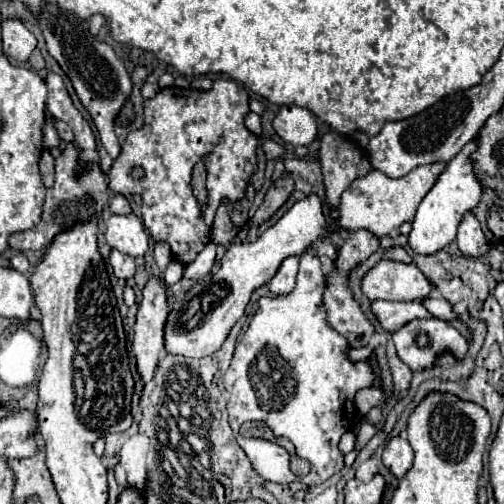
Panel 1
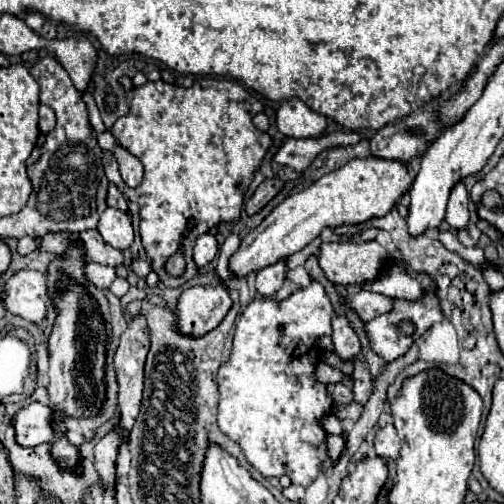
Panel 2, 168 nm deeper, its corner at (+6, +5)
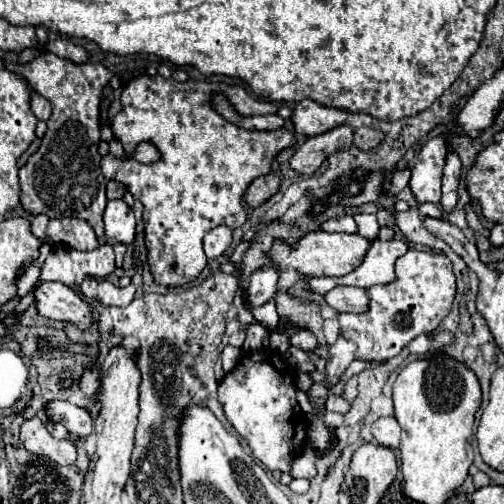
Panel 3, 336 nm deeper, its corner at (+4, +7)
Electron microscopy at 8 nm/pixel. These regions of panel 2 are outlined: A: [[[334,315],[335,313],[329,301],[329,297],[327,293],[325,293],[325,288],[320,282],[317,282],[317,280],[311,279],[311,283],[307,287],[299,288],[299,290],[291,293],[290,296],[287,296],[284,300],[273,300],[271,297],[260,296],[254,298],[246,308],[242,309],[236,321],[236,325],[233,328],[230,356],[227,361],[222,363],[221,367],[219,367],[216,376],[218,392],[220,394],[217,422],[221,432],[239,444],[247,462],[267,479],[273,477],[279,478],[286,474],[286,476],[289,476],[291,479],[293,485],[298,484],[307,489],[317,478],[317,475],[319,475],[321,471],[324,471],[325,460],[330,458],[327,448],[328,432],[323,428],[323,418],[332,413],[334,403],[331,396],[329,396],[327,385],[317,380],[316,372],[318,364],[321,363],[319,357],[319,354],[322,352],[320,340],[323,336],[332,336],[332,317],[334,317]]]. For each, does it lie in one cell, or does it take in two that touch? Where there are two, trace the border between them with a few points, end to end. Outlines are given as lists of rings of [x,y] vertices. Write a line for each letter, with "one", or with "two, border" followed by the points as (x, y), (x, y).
A: one

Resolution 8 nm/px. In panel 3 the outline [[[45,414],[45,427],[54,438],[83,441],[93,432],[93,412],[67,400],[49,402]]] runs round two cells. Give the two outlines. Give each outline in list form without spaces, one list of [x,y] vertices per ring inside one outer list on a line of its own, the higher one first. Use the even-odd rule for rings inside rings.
[[[67,400],[49,402],[45,414],[45,418],[63,424],[75,441],[83,441],[93,432],[93,412]]]
[[[45,418],[45,427],[47,427],[47,431],[54,438],[58,438],[58,439],[70,438],[70,434],[67,428],[65,428],[65,426],[59,422],[54,422],[51,419]]]

